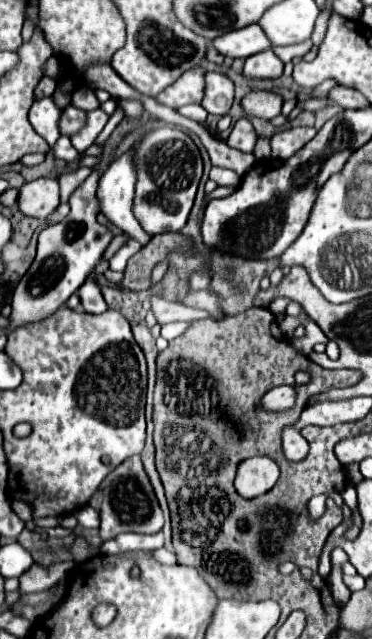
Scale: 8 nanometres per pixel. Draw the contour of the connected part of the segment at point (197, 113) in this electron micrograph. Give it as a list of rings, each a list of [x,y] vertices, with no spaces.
[[[192,103],[192,105],[184,105],[184,107],[180,107],[178,109],[178,113],[180,115],[184,115],[184,117],[190,117],[190,119],[194,119],[194,121],[206,121],[206,109],[202,107],[202,105],[196,105],[196,103]]]

